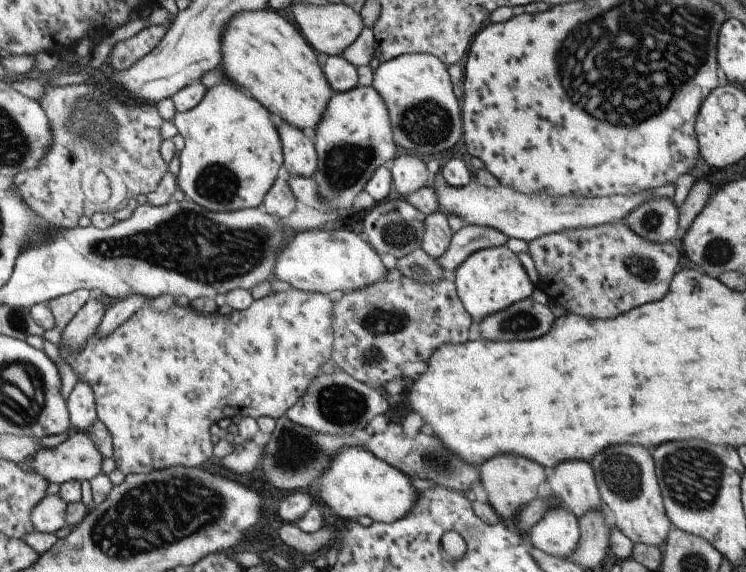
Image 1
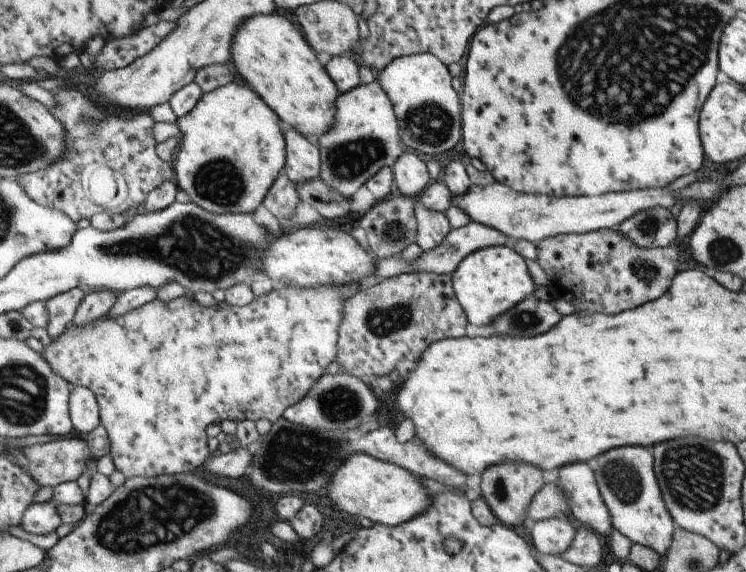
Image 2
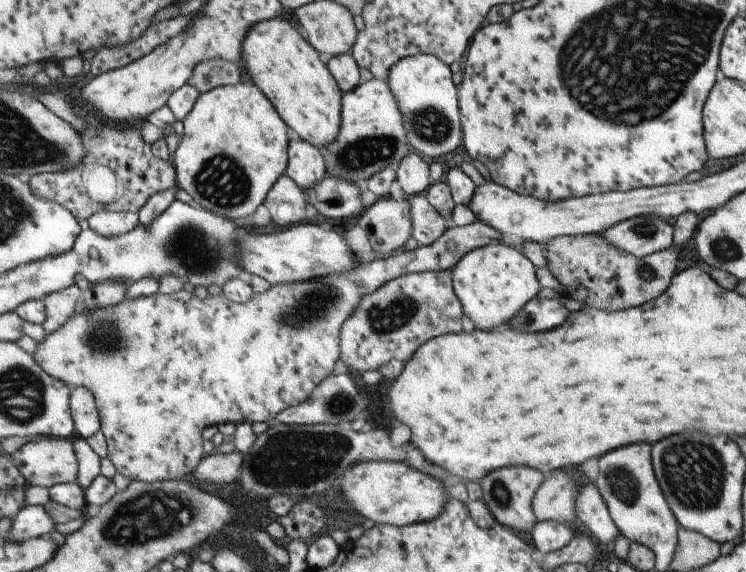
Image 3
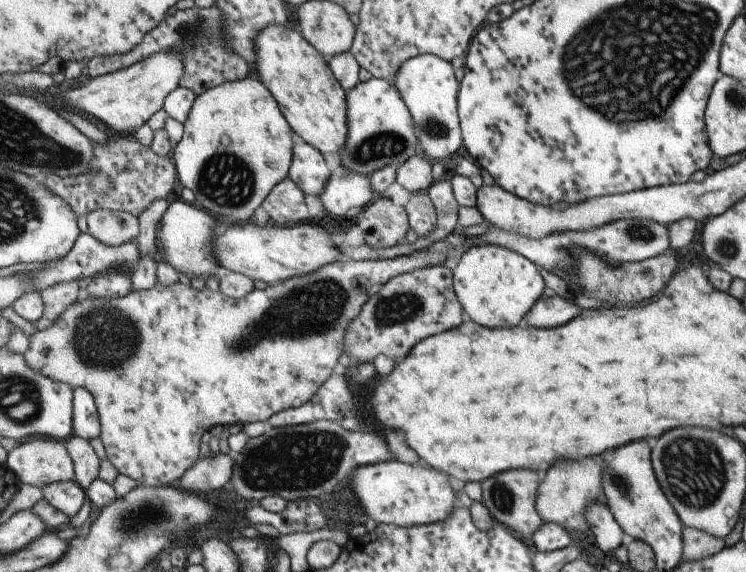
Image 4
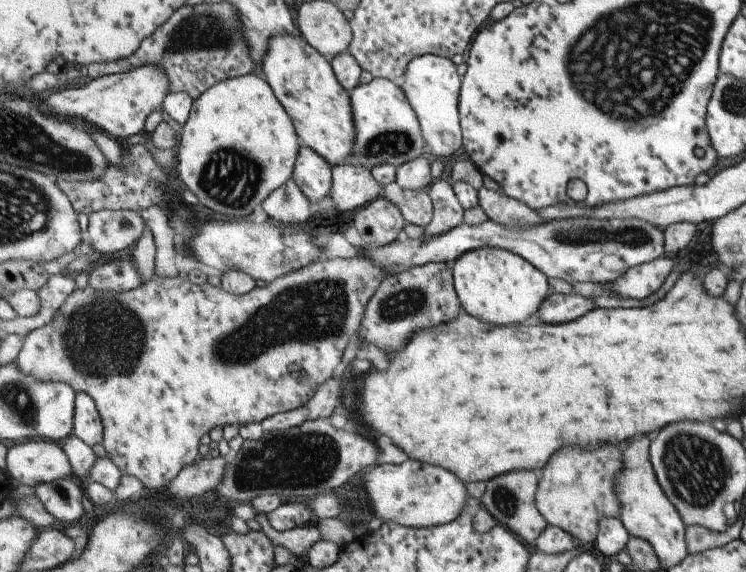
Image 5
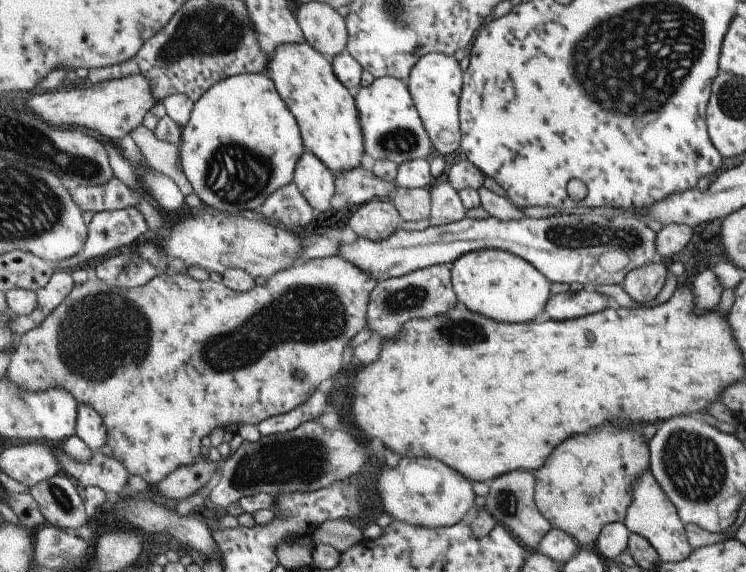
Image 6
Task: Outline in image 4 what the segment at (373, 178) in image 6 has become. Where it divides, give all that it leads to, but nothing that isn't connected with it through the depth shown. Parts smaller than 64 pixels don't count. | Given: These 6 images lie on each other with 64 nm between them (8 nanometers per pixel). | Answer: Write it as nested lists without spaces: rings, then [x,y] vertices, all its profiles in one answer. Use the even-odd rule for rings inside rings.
[[[334,166],[332,175],[318,198],[329,215],[353,218],[371,204],[373,187],[367,175]]]

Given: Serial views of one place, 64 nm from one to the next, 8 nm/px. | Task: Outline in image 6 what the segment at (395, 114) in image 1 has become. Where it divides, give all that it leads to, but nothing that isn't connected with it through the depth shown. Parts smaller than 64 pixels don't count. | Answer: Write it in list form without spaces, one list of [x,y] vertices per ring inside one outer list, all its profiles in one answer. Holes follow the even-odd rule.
[[[443,53],[426,54],[411,69],[407,86],[410,87],[414,105],[430,134],[432,146],[442,156],[451,157],[461,148],[460,101],[464,87],[464,72],[461,72],[459,61]]]

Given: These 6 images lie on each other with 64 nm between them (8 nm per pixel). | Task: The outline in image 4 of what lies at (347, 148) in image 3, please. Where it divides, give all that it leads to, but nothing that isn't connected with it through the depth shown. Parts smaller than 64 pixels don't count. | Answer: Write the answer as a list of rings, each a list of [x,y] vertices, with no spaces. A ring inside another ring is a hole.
[[[372,77],[368,81],[359,83],[354,89],[346,91],[346,120],[348,121],[348,135],[345,146],[335,154],[331,160],[333,166],[341,166],[352,173],[371,176],[379,169],[388,167],[400,167],[405,164],[419,148],[416,135],[414,118],[409,107],[403,100],[402,94],[394,83],[387,79]]]

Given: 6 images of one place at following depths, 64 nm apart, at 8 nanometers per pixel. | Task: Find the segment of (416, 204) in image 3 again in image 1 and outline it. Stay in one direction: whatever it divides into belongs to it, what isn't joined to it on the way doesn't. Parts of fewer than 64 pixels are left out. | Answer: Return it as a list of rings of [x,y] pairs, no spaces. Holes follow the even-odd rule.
[[[437,211],[427,217],[426,234],[424,235],[422,248],[434,259],[440,259],[450,248],[453,237],[454,232],[451,231],[447,215]]]

